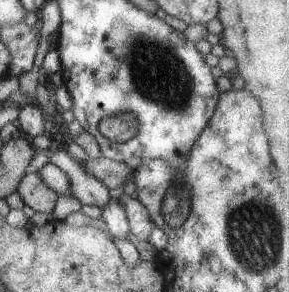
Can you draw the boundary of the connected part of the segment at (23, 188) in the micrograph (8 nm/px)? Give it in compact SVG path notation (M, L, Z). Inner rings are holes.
M31 170L25 174L25 177L18 185L19 195L24 201L24 205L30 212L52 212L57 201L57 193L52 189L49 189L39 174L36 171Z

